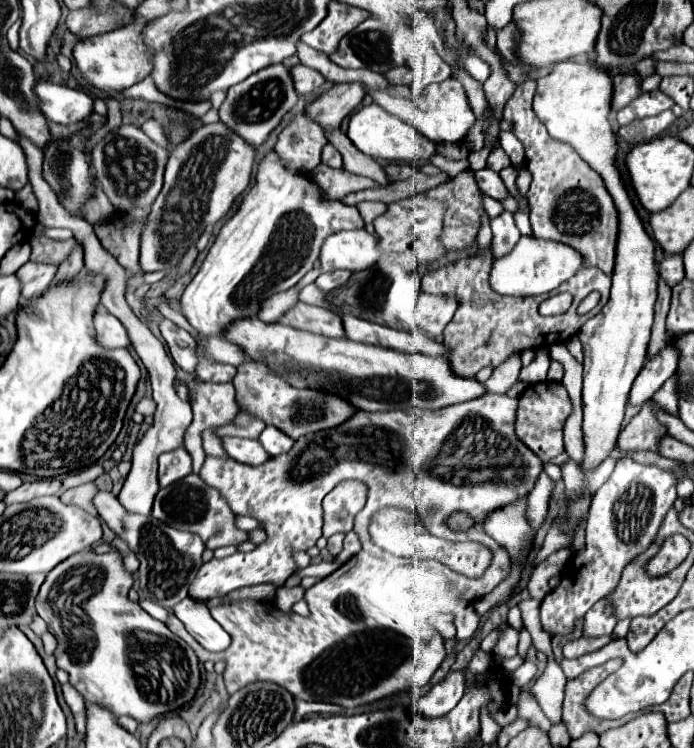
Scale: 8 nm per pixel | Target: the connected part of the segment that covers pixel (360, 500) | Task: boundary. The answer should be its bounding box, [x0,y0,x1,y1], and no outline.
[324,481,366,535]

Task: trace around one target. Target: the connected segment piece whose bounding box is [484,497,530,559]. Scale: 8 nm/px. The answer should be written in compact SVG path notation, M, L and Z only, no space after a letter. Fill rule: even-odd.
M526 497L500 511L494 511L484 525L488 535L492 535L502 547L508 549L512 559L518 559L522 547L530 543L530 527L524 519L524 505Z

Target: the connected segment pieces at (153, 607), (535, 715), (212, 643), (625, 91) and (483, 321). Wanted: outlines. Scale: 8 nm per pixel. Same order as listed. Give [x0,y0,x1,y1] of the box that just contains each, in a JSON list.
[[140,599,168,621],[516,689,550,731],[174,597,230,651],[614,75,640,111],[422,247,610,377]]

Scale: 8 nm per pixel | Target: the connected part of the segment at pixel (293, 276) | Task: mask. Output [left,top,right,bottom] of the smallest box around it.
[180,151,364,383]

